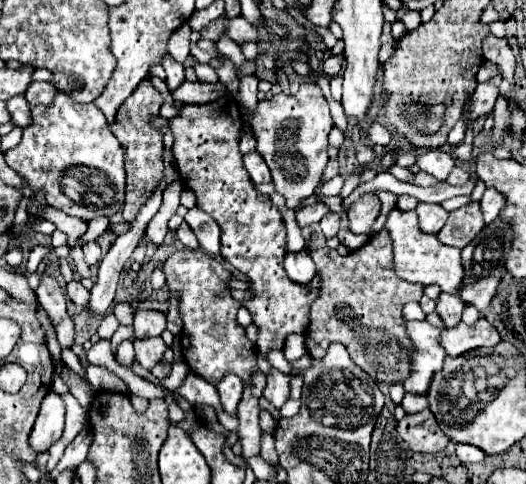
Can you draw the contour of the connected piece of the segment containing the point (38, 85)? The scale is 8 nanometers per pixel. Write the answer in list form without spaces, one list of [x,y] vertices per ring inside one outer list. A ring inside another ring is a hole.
[[[35,81],[25,91],[25,99],[29,101],[29,105],[49,105],[49,103],[53,103],[53,99],[55,99],[57,93],[59,91],[53,87],[53,83]]]

